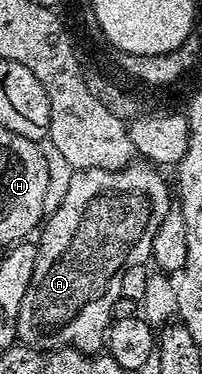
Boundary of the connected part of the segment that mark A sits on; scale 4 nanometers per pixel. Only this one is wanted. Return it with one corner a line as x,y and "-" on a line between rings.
131,164
123,170
75,170
72,180
68,180
68,192
64,192
60,208
45,219
40,230
42,239
36,242
38,255
18,317
17,341
21,345
41,351
73,348
98,352
103,349
112,321
112,306
122,296
120,280
124,280
128,267
141,266
153,255
156,232
172,208
172,190
158,175
161,173
153,165
138,165

